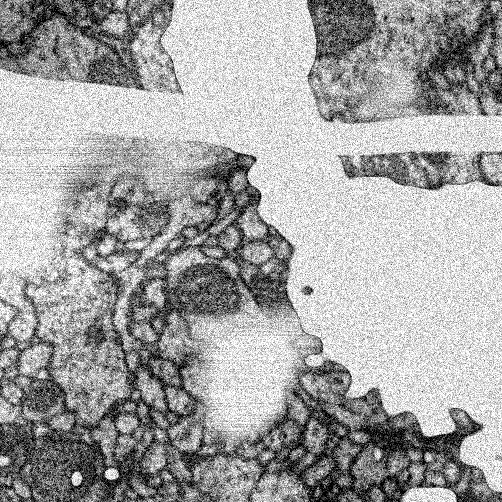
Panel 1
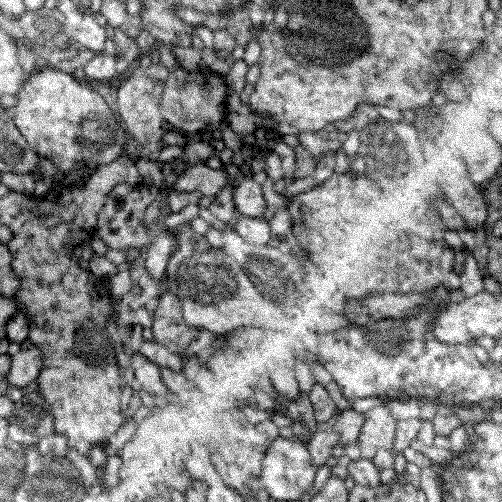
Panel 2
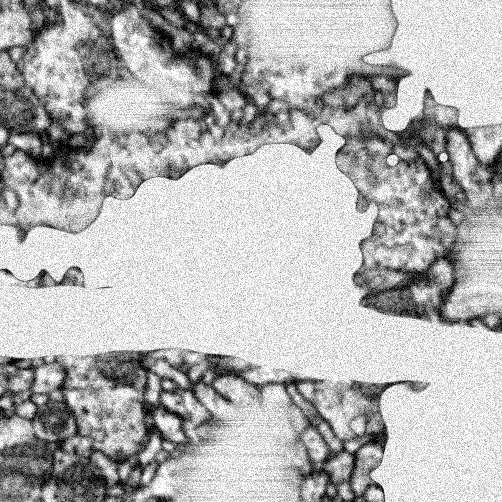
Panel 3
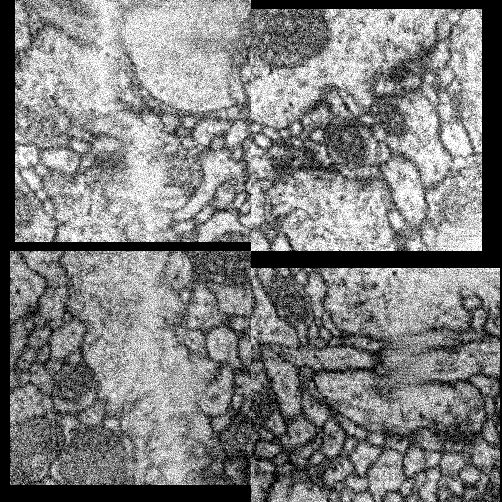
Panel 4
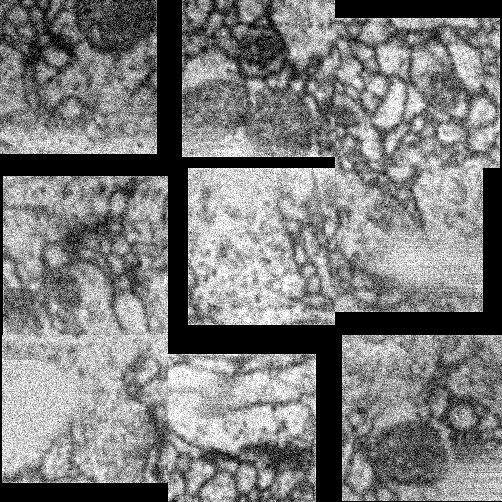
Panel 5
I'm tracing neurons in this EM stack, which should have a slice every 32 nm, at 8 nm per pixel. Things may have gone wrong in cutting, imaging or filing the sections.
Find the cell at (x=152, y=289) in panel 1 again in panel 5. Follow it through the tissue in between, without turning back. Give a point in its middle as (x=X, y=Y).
(x=361, y=478)

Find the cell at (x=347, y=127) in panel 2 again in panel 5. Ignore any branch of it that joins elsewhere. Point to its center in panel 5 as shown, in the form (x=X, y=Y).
(x=147, y=100)

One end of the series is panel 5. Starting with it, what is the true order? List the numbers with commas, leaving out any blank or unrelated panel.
5, 4, 1, 2, 3

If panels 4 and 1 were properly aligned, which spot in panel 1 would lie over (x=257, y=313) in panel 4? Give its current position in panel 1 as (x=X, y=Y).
(x=241, y=307)

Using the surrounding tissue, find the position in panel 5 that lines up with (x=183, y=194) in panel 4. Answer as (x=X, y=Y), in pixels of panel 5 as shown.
(x=359, y=384)

